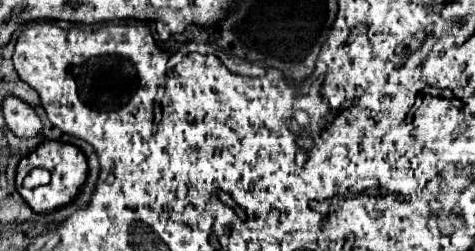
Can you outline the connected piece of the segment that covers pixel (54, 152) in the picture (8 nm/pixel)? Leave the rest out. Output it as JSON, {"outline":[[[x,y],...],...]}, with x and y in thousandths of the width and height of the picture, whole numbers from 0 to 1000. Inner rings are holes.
{"outline":[[[95,562],[86,570],[65,618],[48,625],[40,665],[36,665],[36,761],[44,769],[44,785],[57,801],[57,817],[78,841],[78,849],[103,849],[116,833],[128,833],[137,817],[145,817],[149,801],[158,801],[179,737],[187,665],[183,665],[183,625],[175,618],[175,602],[166,602],[158,578],[149,570],[124,570],[124,562]],[[74,665],[91,665],[107,681],[107,729],[95,745],[74,745],[74,753],[53,753],[48,745],[48,713],[74,673]]]}

